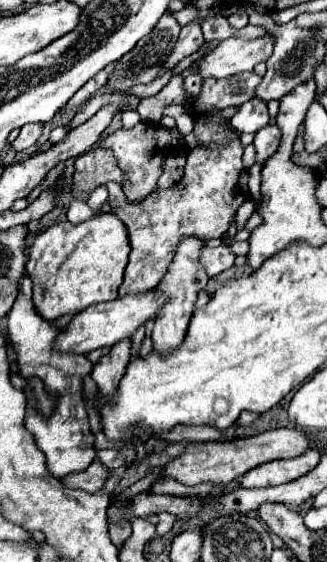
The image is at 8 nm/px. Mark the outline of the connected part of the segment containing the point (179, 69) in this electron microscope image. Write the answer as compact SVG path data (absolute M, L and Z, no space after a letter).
M205 42L198 52L184 58L181 62L179 62L179 64L173 69L172 74L175 75L186 71L192 63L205 55L208 45L209 43Z

